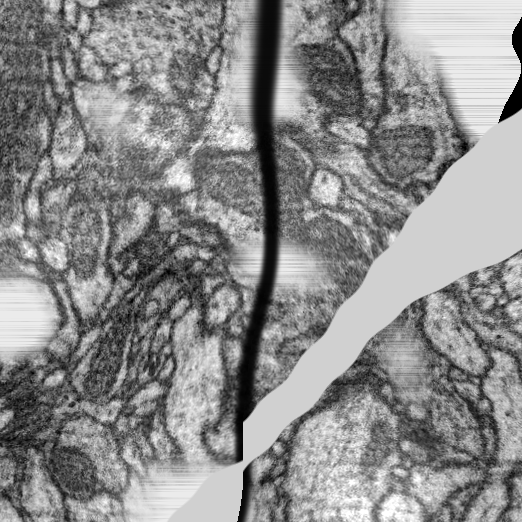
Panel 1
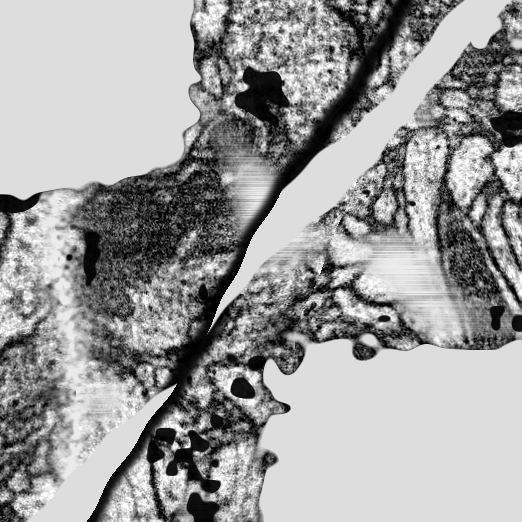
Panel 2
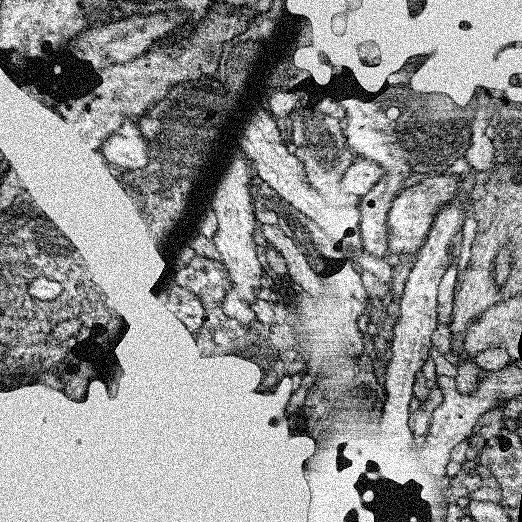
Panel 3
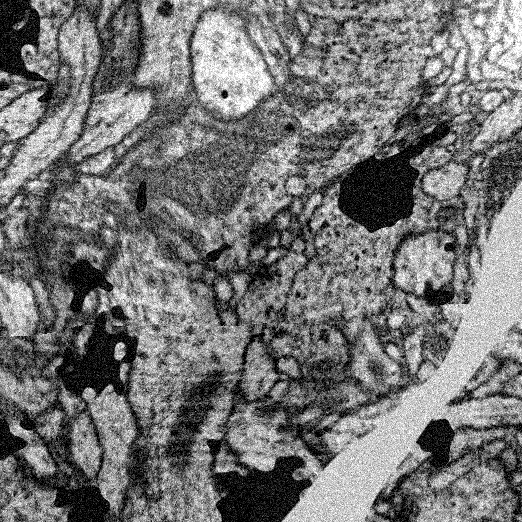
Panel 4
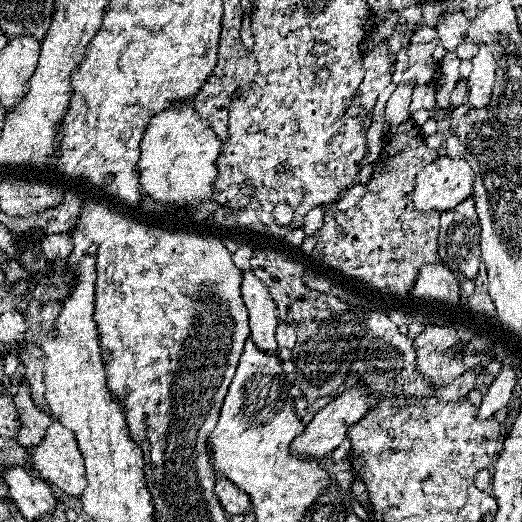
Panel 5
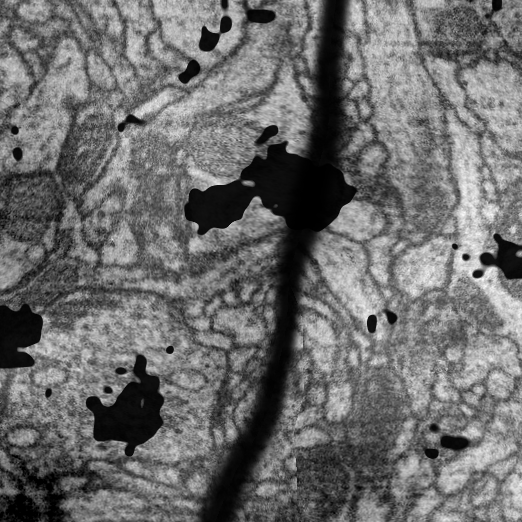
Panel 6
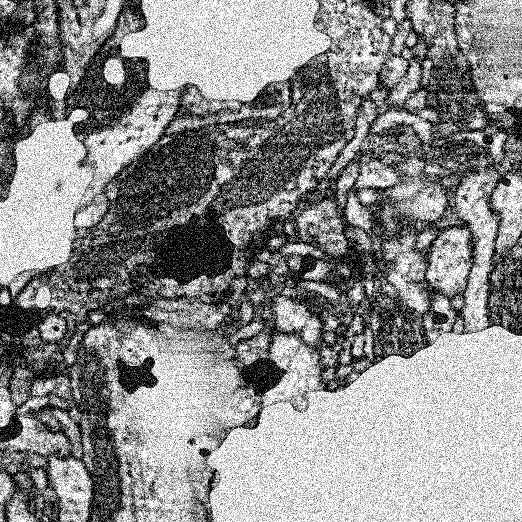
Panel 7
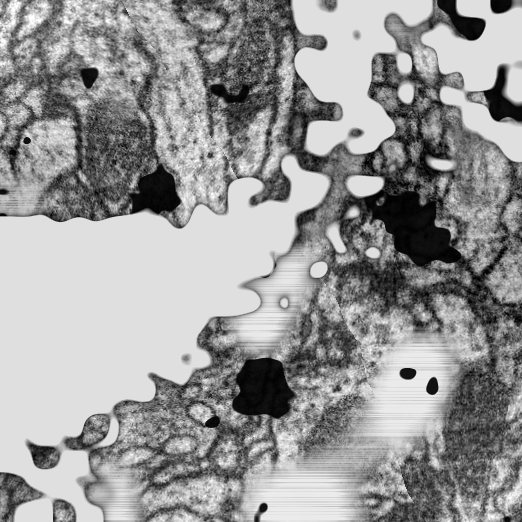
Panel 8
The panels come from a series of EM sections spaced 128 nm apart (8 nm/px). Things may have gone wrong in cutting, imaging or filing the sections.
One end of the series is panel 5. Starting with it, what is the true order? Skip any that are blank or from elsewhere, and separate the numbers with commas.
5, 4, 2, 7, 1, 3, 6, 8

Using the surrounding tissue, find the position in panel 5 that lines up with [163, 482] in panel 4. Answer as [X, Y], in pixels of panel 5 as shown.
[168, 512]

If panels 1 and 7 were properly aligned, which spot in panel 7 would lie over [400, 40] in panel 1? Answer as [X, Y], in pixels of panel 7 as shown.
[53, 35]

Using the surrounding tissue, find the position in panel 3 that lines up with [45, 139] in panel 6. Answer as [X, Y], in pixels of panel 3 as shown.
[19, 38]

